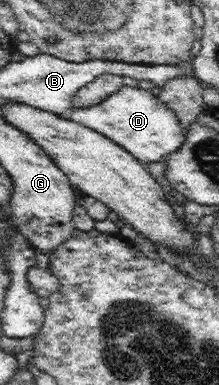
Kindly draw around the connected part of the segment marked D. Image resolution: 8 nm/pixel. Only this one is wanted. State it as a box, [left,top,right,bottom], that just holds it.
[70,84,186,163]

